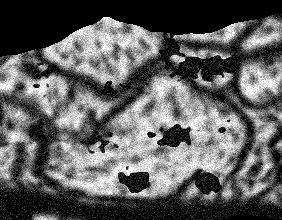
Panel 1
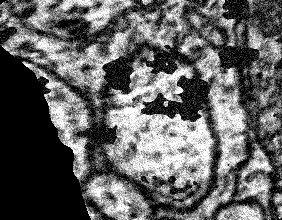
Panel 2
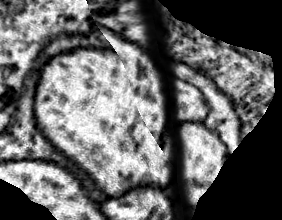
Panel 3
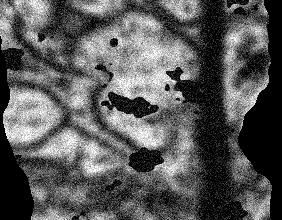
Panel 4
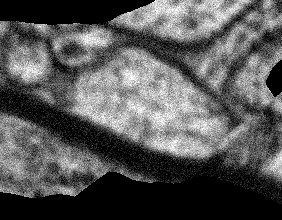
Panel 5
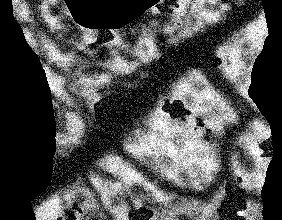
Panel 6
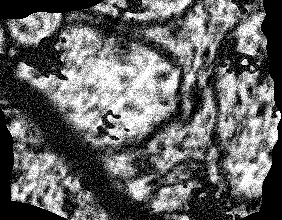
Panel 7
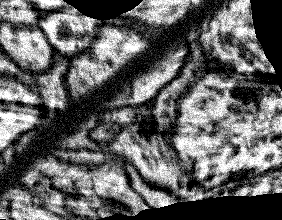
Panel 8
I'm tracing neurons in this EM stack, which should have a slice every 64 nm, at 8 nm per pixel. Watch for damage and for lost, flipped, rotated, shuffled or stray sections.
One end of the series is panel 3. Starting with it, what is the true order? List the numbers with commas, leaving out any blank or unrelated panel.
3, 5, 8, 6, 1, 2, 7, 4

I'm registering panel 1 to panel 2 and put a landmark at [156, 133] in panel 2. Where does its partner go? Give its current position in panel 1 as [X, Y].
[183, 152]

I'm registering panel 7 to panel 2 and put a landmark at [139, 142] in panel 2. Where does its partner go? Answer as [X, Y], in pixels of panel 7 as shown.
[80, 69]

